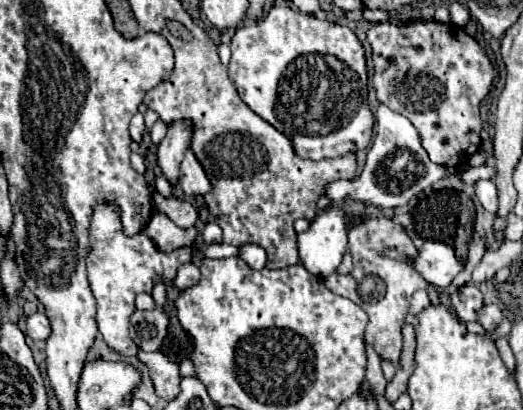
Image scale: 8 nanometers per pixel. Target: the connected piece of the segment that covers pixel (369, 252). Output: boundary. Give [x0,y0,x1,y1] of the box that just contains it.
[325,218,429,364]

